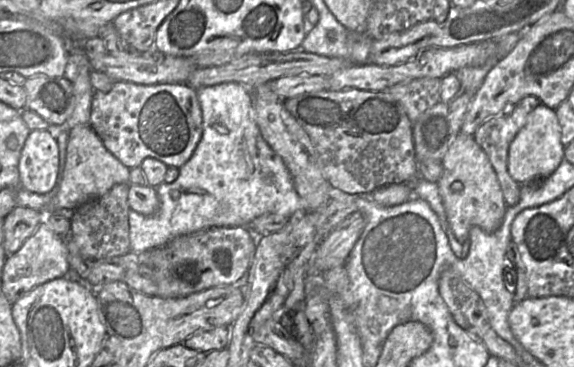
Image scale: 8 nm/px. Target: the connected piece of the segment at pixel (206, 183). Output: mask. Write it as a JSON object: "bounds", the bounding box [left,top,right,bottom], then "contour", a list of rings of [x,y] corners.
{"bounds":[129,82,306,253],"contour":[[[226,82],[216,85],[203,87],[197,90],[198,100],[202,110],[203,133],[191,158],[179,168],[179,176],[173,183],[163,182],[155,187],[160,201],[160,207],[156,213],[145,216],[132,209],[129,211],[129,239],[130,251],[139,253],[160,246],[164,246],[169,241],[185,234],[198,232],[210,228],[221,227],[246,227],[253,219],[265,213],[282,214],[291,217],[297,212],[306,212],[303,207],[303,200],[295,190],[292,176],[282,158],[264,140],[260,129],[255,120],[253,98],[250,88],[237,82]]]}

